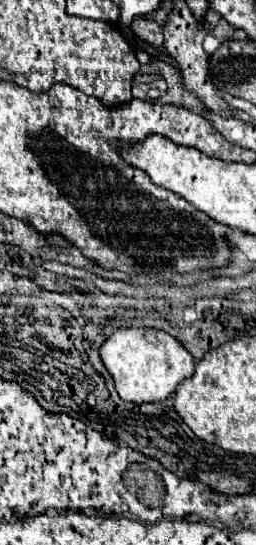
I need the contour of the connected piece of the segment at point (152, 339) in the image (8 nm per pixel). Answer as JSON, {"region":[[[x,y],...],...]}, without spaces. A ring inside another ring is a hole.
{"region":[[[119,328],[99,348],[99,356],[115,382],[119,398],[133,404],[165,400],[173,394],[175,386],[189,378],[195,370],[195,358],[191,358],[173,336],[159,330]]]}

